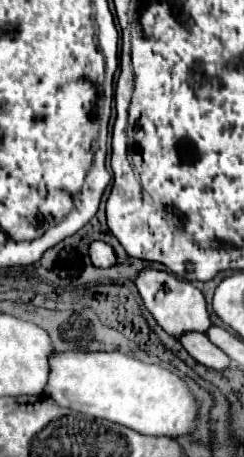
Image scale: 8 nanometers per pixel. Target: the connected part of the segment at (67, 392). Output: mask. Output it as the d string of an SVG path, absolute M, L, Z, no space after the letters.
M121 351L53 353L53 357L49 357L49 385L45 385L43 395L57 401L63 409L77 409L87 417L113 421L143 435L179 437L195 427L197 405L181 377L159 365L137 361Z

